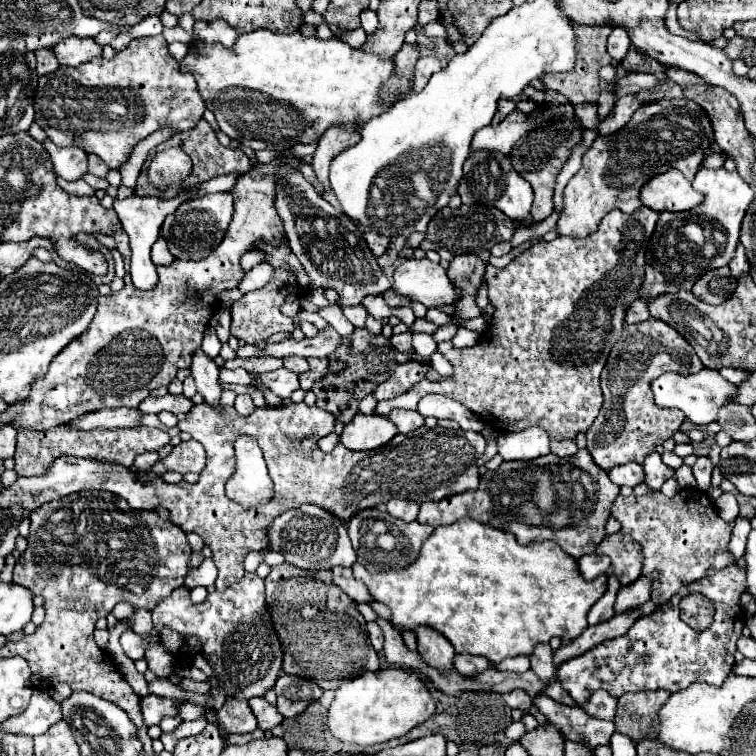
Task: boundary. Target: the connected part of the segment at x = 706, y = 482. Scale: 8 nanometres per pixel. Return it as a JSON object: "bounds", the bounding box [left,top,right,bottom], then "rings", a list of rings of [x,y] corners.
{"bounds":[694,456,714,490],"rings":[[[700,456],[698,458],[698,462],[694,464],[694,476],[696,476],[696,482],[698,482],[698,488],[700,490],[708,490],[710,488],[710,474],[712,474],[712,468],[714,468],[714,464],[710,462],[710,458],[708,456]]]}

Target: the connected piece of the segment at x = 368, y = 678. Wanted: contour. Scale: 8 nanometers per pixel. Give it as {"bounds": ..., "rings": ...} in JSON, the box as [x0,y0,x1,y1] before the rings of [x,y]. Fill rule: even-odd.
{"bounds":[328,668,436,746],"rings":[[[386,668],[366,672],[360,678],[344,682],[336,688],[336,698],[328,710],[330,732],[348,744],[372,746],[398,736],[404,736],[414,726],[426,722],[436,712],[436,702],[430,696],[418,672],[402,668]]]}

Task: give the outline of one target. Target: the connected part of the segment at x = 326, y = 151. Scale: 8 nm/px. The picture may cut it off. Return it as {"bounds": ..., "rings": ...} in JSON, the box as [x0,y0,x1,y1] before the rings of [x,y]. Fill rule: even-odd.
{"bounds":[312,128,360,194],"rings":[[[328,128],[322,134],[322,140],[318,140],[318,150],[316,150],[314,160],[312,160],[314,174],[320,182],[320,186],[316,190],[320,194],[330,190],[328,168],[330,168],[330,162],[334,160],[334,156],[338,156],[346,148],[354,146],[358,142],[358,138],[360,138],[360,132],[346,132],[346,130],[340,130],[340,128]]]}

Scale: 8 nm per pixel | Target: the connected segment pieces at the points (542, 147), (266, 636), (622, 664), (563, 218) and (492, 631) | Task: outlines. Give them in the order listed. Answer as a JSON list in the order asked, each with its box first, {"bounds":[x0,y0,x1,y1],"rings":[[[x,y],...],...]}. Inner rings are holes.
[{"bounds":[510,104,582,224],"rings":[[[566,104],[566,106],[542,106],[536,110],[536,114],[542,114],[542,116],[560,116],[558,122],[546,126],[546,128],[538,128],[538,130],[532,130],[528,132],[524,138],[520,138],[512,152],[510,152],[510,158],[512,158],[512,164],[514,168],[518,170],[520,176],[524,176],[532,190],[534,190],[534,202],[532,202],[532,220],[534,224],[542,222],[544,218],[548,218],[552,214],[552,190],[554,190],[554,180],[562,168],[562,164],[568,160],[570,156],[570,150],[580,142],[582,138],[582,124],[576,120],[576,116],[572,114],[572,106]]]},{"bounds":[152,574,282,710],"rings":[[[246,574],[238,584],[232,584],[222,592],[209,593],[200,604],[194,604],[190,590],[180,586],[166,600],[156,604],[152,610],[152,622],[158,632],[170,628],[180,632],[184,640],[196,636],[198,642],[202,642],[200,652],[216,672],[216,676],[208,678],[208,696],[212,700],[208,700],[206,706],[210,710],[220,710],[230,696],[240,700],[264,696],[274,688],[276,678],[282,672],[282,644],[266,610],[264,580],[258,574]]]},{"bounds":[556,564,746,708],"rings":[[[736,564],[722,568],[712,576],[704,576],[702,580],[696,580],[688,586],[682,586],[670,598],[670,602],[658,606],[652,614],[638,618],[628,634],[606,640],[596,648],[590,648],[590,652],[584,652],[574,660],[564,662],[556,672],[556,680],[576,700],[580,708],[582,704],[586,704],[586,700],[590,700],[592,692],[596,690],[606,690],[608,694],[620,698],[626,692],[638,690],[662,688],[678,692],[694,682],[720,686],[724,678],[732,672],[736,642],[742,636],[744,620],[740,614],[740,596],[744,590],[746,570],[738,568]],[[690,592],[700,592],[716,604],[714,622],[704,632],[692,630],[678,616],[678,602]]]},{"bounds":[556,100,714,236],"rings":[[[660,100],[640,106],[620,132],[598,136],[592,148],[582,156],[580,172],[564,188],[564,208],[556,224],[558,236],[590,236],[598,222],[614,208],[632,214],[642,206],[638,200],[640,188],[660,172],[678,168],[688,180],[694,180],[708,152],[710,138],[714,138],[710,120],[692,100]]]},{"bounds":[352,518,608,662],"rings":[[[470,518],[436,528],[410,568],[370,574],[356,562],[352,570],[354,576],[368,586],[374,600],[392,610],[392,624],[400,624],[406,630],[414,630],[420,624],[430,626],[444,634],[456,652],[484,656],[490,662],[502,662],[504,658],[520,654],[530,656],[536,644],[546,644],[552,636],[574,640],[588,626],[588,610],[606,592],[608,580],[606,574],[594,580],[584,580],[578,570],[578,562],[572,556],[566,556],[566,552],[562,552],[562,548],[554,542],[546,540],[522,546],[516,542],[514,534],[494,530]]]}]

